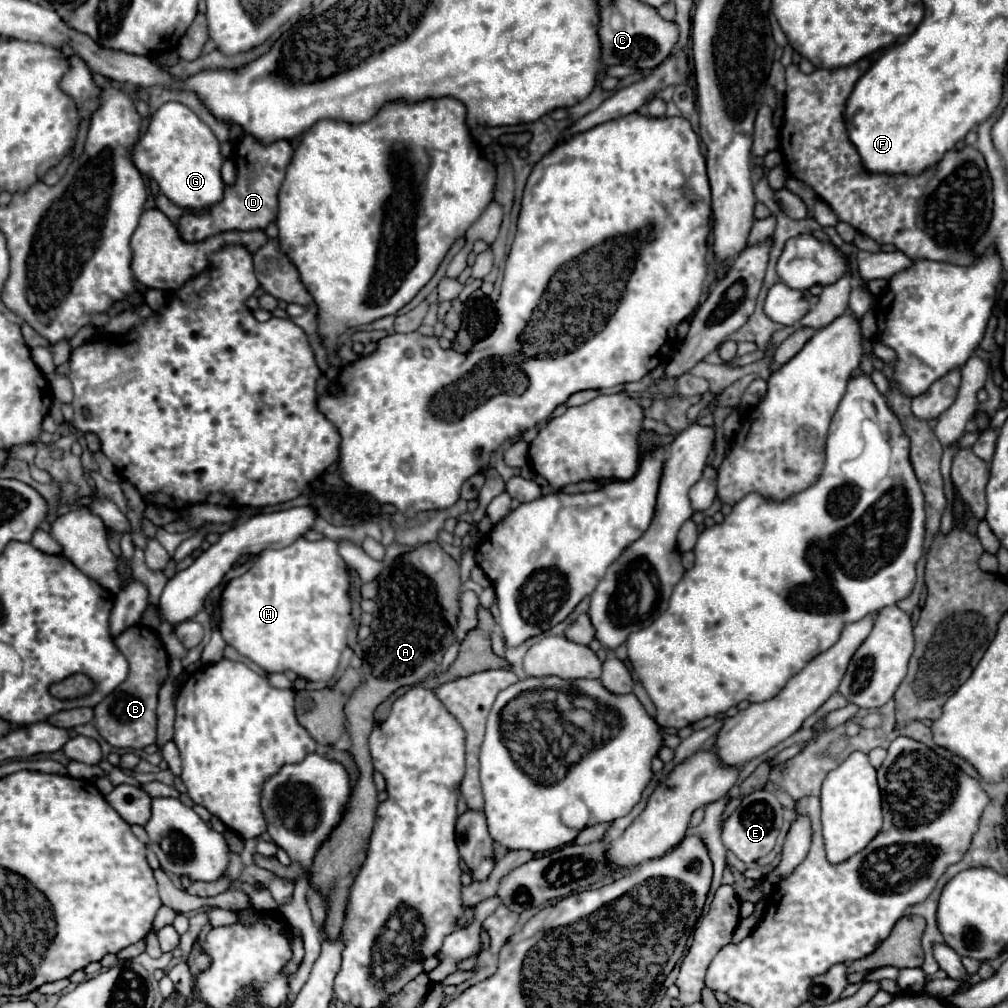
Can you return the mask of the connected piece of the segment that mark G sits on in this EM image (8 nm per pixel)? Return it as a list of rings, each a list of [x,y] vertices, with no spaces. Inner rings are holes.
[[[168,101],[154,111],[146,133],[132,147],[130,159],[144,177],[154,179],[160,191],[182,209],[204,211],[224,197],[218,139],[204,121],[178,101]]]

